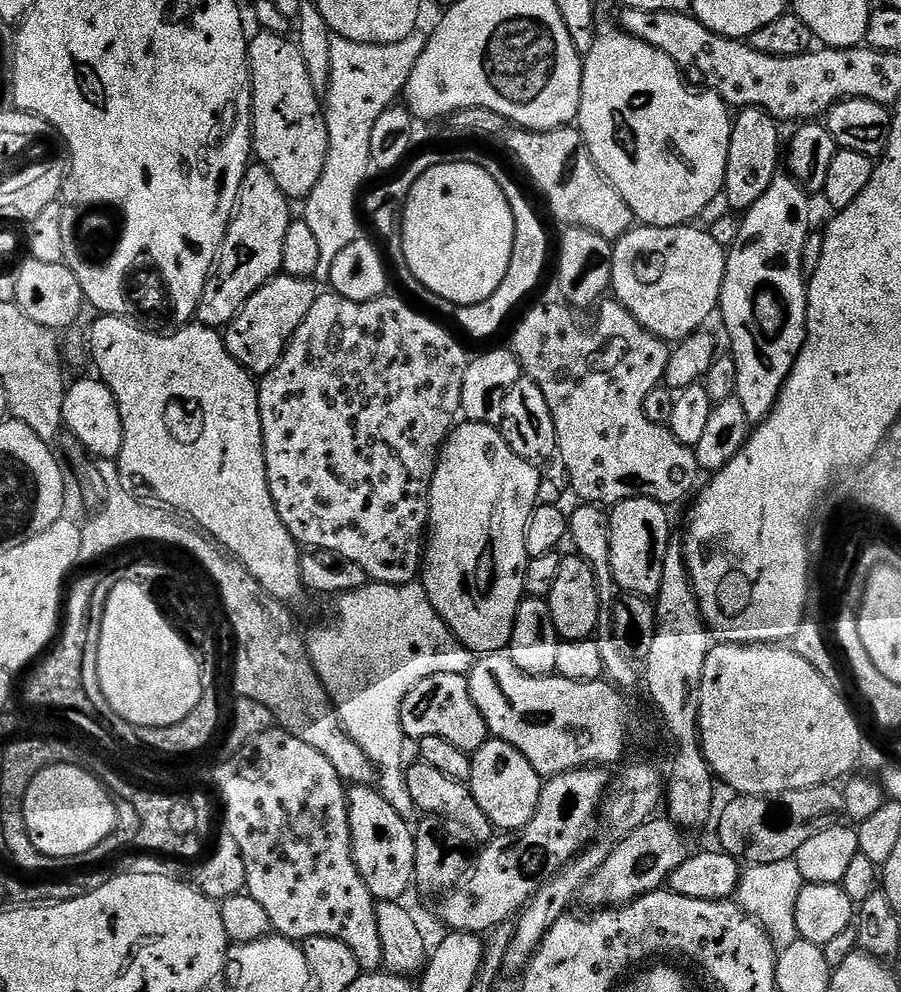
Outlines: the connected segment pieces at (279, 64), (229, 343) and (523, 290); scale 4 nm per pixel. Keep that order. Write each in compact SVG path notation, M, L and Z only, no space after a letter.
M263 30L257 33L256 37L251 37L248 46L248 70L252 78L252 151L255 159L270 170L285 196L307 198L318 178L322 178L328 153L328 127L322 100L319 95L316 97L317 85L312 84L297 45L291 39L288 41L289 37L284 34Z
M283 274L275 276L244 303L238 315L223 329L226 350L253 377L263 378L278 366L292 335L296 333L306 314L310 314L310 306L314 306L317 295L317 285L311 279L303 280Z
M475 157L474 163L486 170L486 174L490 174L490 178L498 182L498 186L502 186L502 194L506 194L510 210L514 214L514 250L510 254L510 266L506 270L506 278L502 278L502 286L498 286L498 290L494 290L494 294L490 294L486 302L461 304L455 309L456 320L466 335L473 336L476 340L488 340L507 322L508 315L539 286L540 279L544 276L544 267L548 264L548 232L544 229L539 214L532 209L531 202L524 197L519 182L494 157Z

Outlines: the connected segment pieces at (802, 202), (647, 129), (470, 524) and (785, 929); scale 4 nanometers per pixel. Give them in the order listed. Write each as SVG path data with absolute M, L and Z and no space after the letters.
M791 174L773 176L766 194L762 194L762 198L758 198L758 202L754 202L754 206L743 213L737 238L727 249L718 316L724 319L724 328L732 343L730 355L738 366L736 396L752 422L764 420L771 412L772 405L776 403L776 395L786 382L802 350L804 339L808 336L808 285L802 270L802 246L806 246L810 231L808 223L812 220L808 200L809 193Z
M619 27L600 28L596 41L588 52L583 53L584 69L582 70L582 102L580 103L580 114L578 117L578 127L584 135L584 141L588 147L588 152L594 158L596 169L622 194L626 206L630 206L633 217L641 225L650 227L678 227L680 225L691 225L693 221L700 217L702 210L710 202L714 202L716 196L724 191L724 179L726 178L726 158L730 154L730 142L732 141L732 121L729 105L718 93L711 90L704 92L691 92L684 85L685 73L680 65L674 63L666 54L658 52L654 46L634 38L629 32L621 30Z
M457 423L456 427L452 429L452 433L448 435L448 439L445 440L444 447L440 450L440 460L436 464L428 495L428 531L426 533L426 547L422 553L422 583L434 610L438 610L438 614L444 619L446 626L459 638L461 644L465 648L469 648L474 654L502 652L507 649L514 630L514 618L518 614L518 606L521 600L525 599L524 579L530 559L526 550L526 526L541 499L540 472L536 468L539 467L533 461L514 454L514 450L510 450L510 446L499 427L490 424Z
M795 859L769 864L750 864L740 873L740 885L736 888L738 903L747 916L759 922L772 939L772 947L779 950L790 946L799 937L795 922L795 903L805 880L798 870Z

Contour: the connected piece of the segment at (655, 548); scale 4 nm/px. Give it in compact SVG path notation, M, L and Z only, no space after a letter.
M635 496L611 505L608 517L610 570L615 587L633 596L655 598L662 586L662 566L668 553L668 512L656 500Z

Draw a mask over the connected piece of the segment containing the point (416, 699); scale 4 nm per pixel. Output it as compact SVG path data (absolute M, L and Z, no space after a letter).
M439 672L414 686L410 694L406 694L406 702L402 702L400 711L400 725L405 737L409 741L418 742L422 738L443 738L446 742L451 742L453 746L458 746L458 750L469 754L476 752L490 738L490 733L478 706L474 706L474 698L470 698L470 686L467 676L459 676L453 672Z

